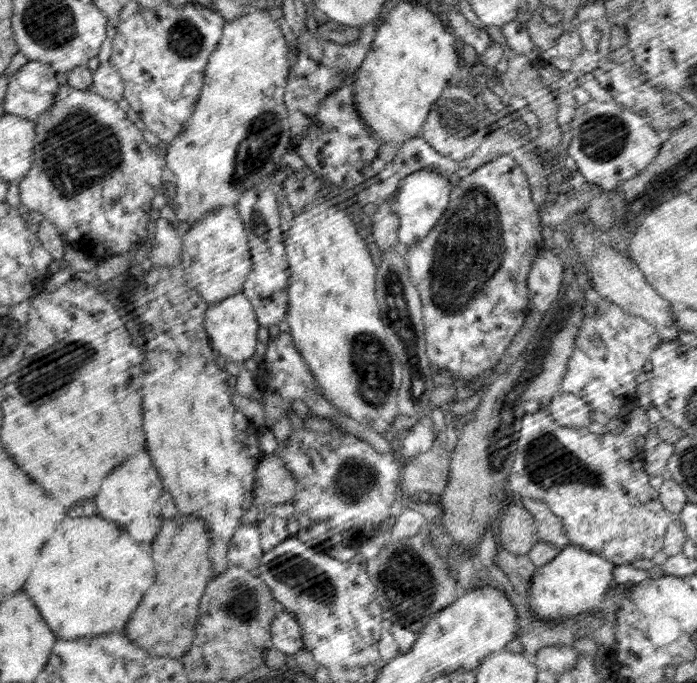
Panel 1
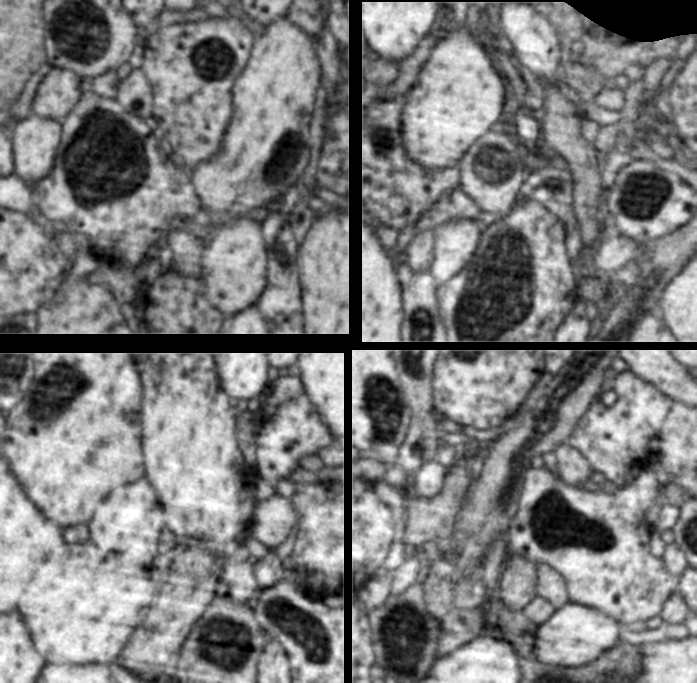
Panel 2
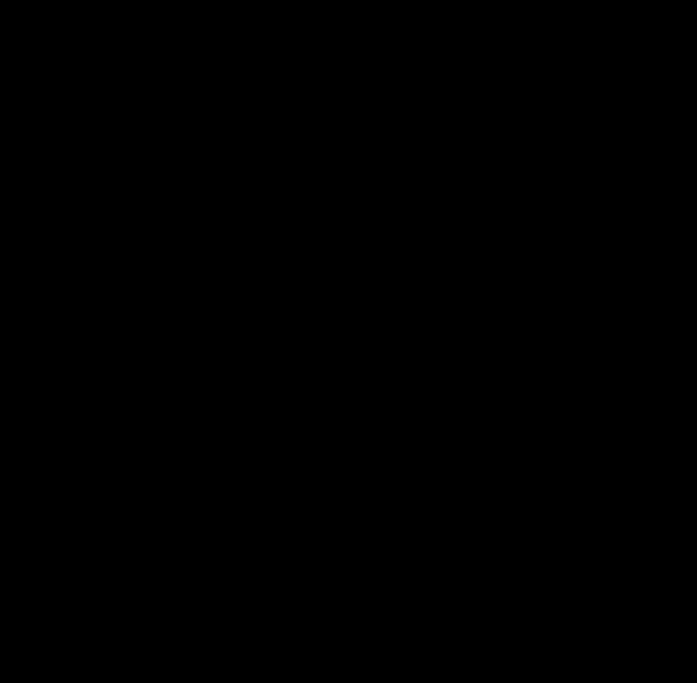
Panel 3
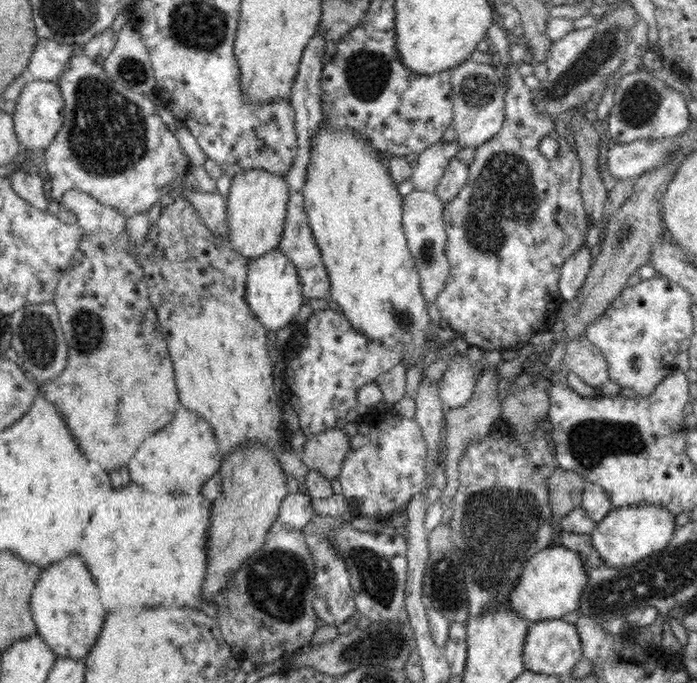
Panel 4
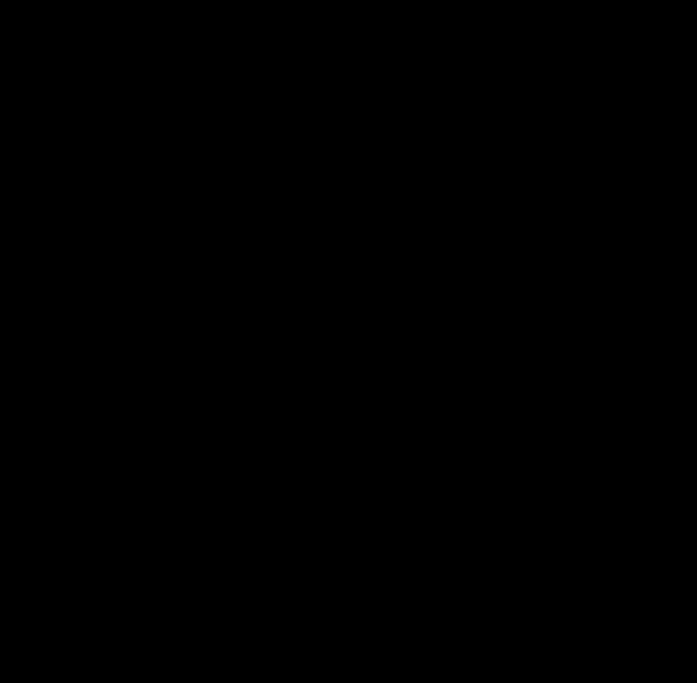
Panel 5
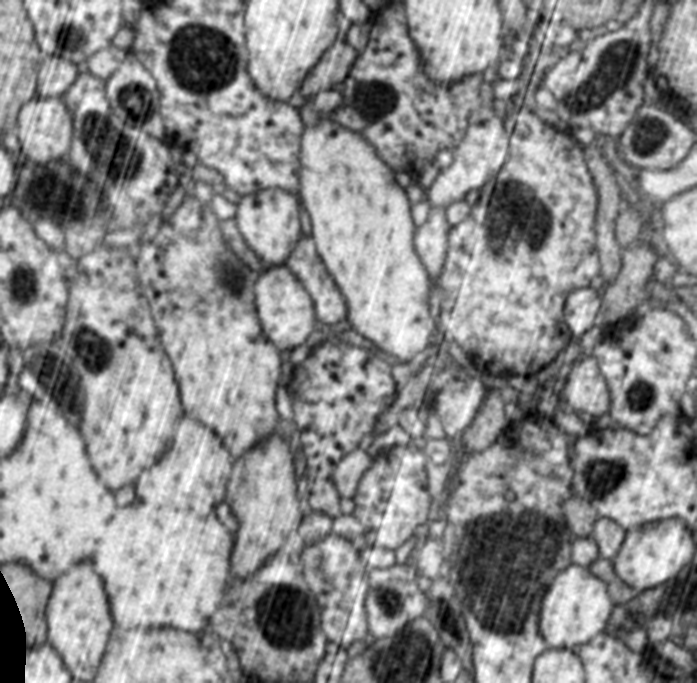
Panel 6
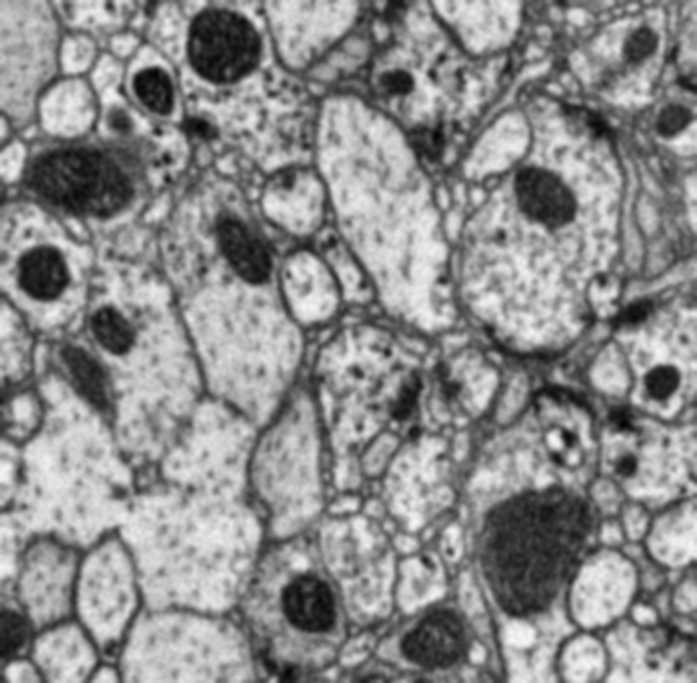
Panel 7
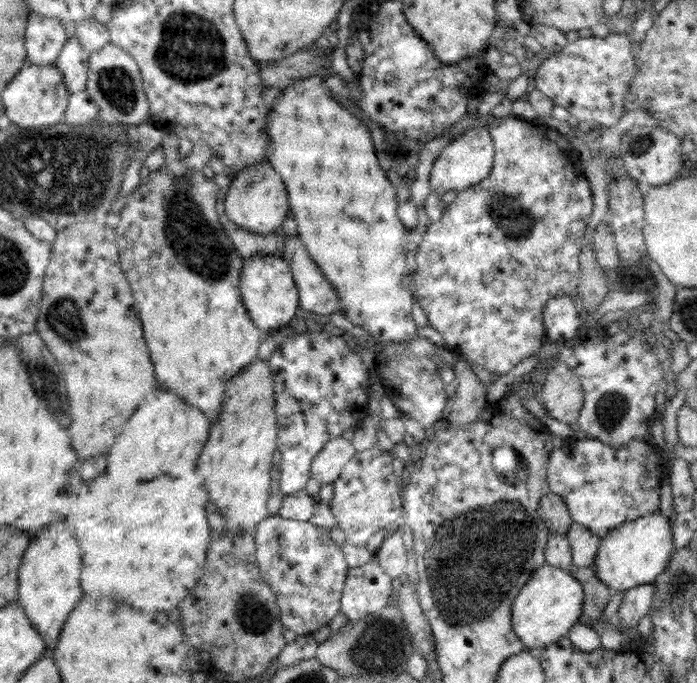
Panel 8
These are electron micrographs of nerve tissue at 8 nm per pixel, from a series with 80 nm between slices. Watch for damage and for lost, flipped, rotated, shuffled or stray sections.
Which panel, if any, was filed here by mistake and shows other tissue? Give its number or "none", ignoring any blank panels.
none

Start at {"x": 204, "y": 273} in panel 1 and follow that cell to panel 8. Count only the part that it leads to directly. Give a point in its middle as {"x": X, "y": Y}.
{"x": 257, "y": 200}

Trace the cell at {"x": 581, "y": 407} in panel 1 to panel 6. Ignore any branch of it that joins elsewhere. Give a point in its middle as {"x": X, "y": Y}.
{"x": 587, "y": 391}

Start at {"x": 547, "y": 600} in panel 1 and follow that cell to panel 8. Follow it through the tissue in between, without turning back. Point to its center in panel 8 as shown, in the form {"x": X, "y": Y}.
{"x": 633, "y": 555}

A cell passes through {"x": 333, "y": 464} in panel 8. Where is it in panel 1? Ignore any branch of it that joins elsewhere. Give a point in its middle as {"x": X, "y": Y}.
{"x": 274, "y": 485}

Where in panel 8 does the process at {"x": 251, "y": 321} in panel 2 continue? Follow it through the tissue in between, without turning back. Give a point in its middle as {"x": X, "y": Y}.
{"x": 268, "y": 290}

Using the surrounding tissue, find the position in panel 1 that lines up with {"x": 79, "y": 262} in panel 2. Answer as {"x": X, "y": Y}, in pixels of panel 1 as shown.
{"x": 65, "y": 252}

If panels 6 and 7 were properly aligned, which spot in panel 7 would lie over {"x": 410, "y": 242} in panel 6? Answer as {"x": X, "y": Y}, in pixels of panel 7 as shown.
{"x": 429, "y": 227}

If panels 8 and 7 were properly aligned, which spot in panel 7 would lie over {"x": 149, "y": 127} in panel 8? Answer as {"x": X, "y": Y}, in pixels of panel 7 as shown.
{"x": 187, "y": 126}

